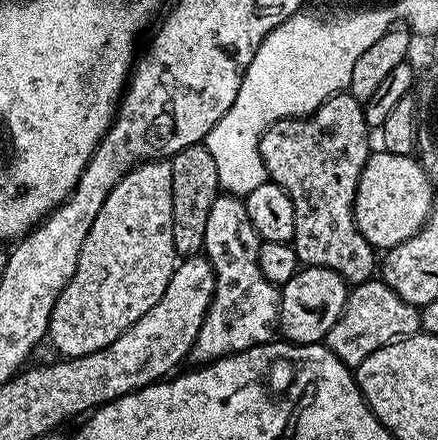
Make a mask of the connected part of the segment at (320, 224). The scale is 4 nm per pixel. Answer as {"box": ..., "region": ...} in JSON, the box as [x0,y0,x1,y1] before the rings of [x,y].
{"box":[259,93,378,285],"region":[[[350,93],[330,97],[314,114],[303,119],[280,119],[264,130],[259,141],[259,155],[268,170],[268,178],[278,184],[294,201],[294,237],[292,248],[304,267],[330,269],[342,276],[345,283],[355,285],[373,278],[378,271],[377,248],[362,237],[352,216],[352,202],[362,177],[362,169],[370,154],[370,129],[366,125],[364,105]]]}

